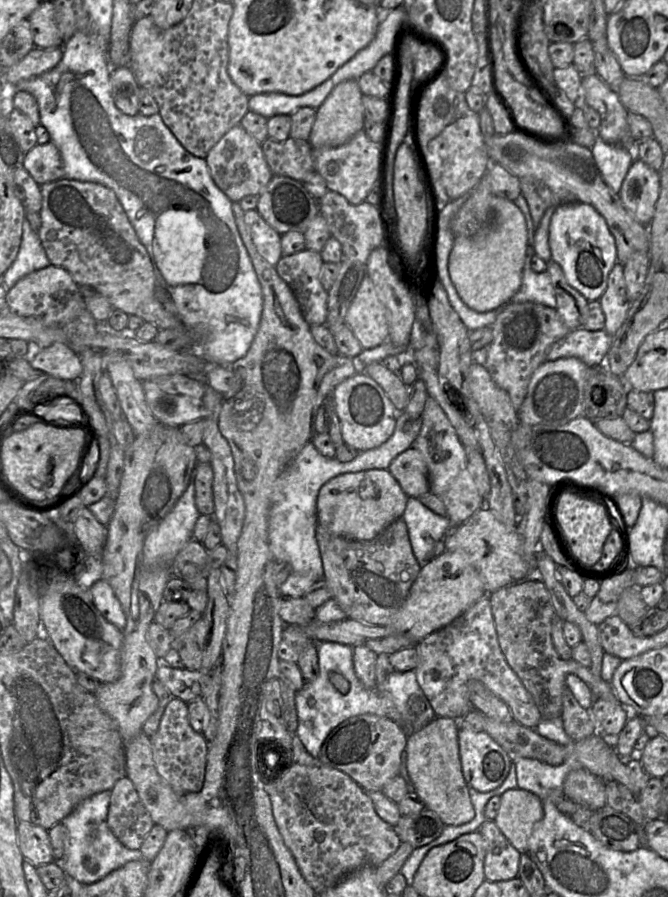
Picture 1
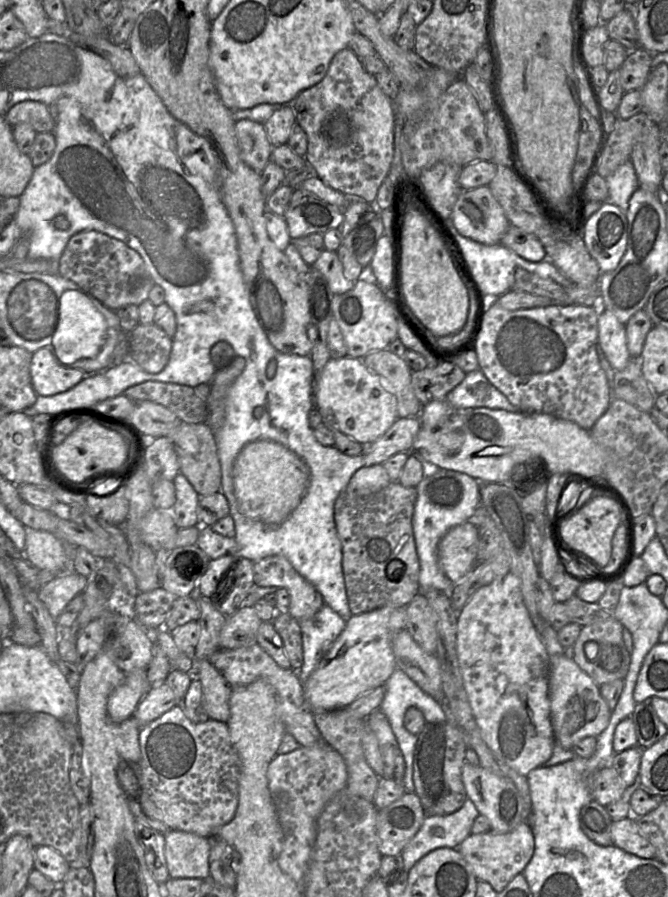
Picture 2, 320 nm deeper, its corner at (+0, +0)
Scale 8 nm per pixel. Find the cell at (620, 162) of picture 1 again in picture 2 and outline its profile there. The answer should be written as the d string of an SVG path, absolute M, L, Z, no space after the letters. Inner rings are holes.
M630 160L625 162L605 179L609 201L627 212L632 195L640 187L633 163Z

